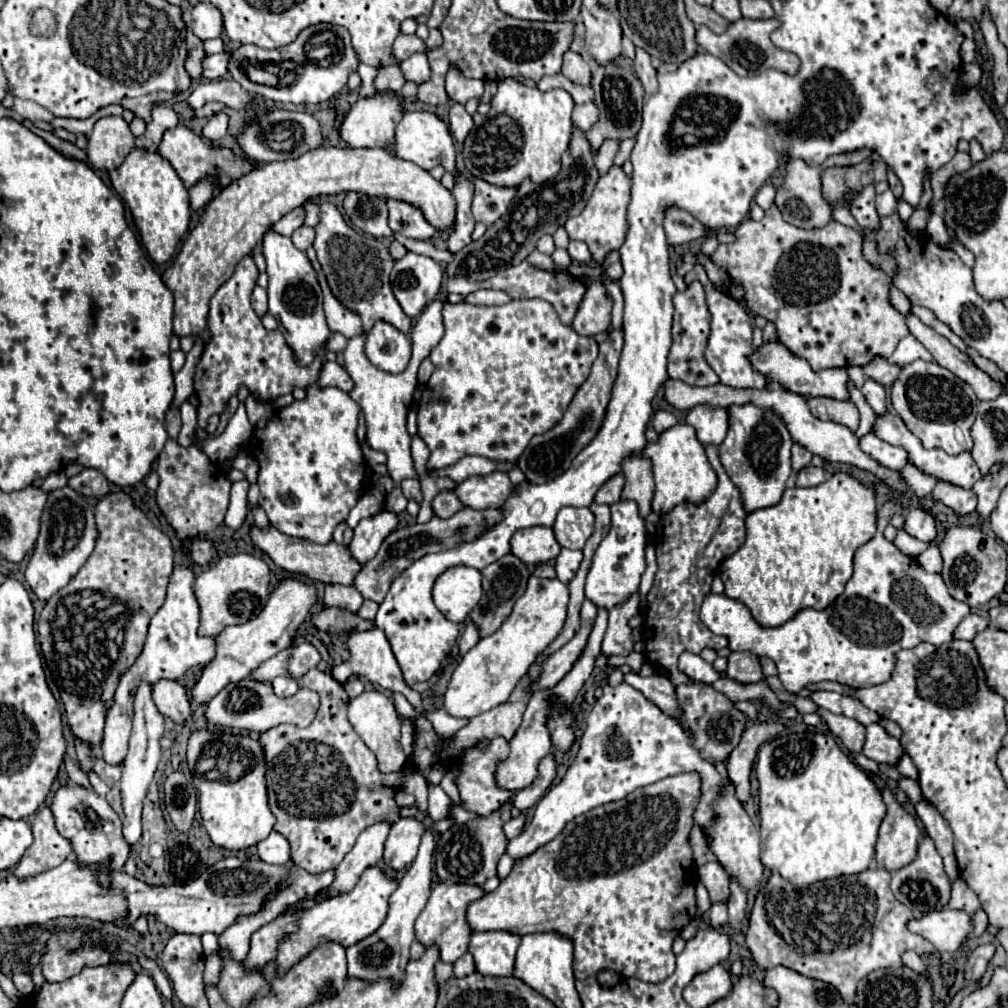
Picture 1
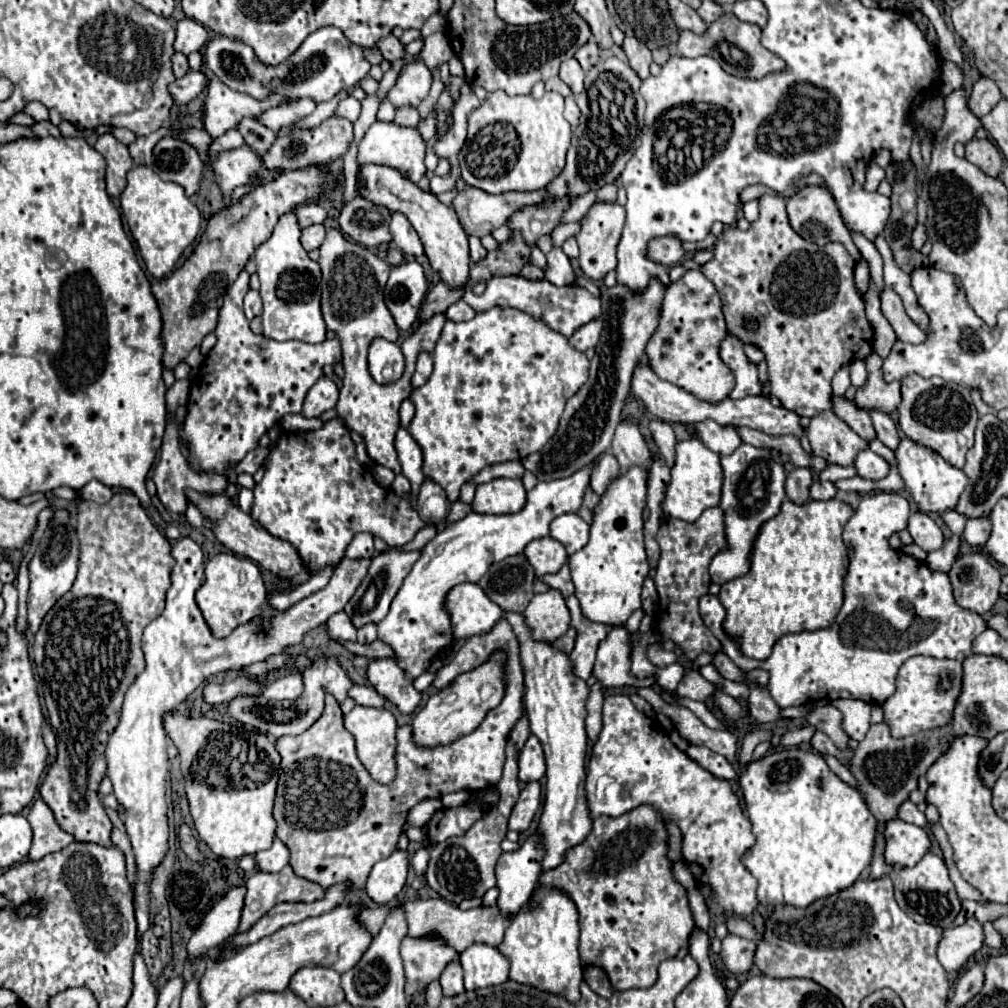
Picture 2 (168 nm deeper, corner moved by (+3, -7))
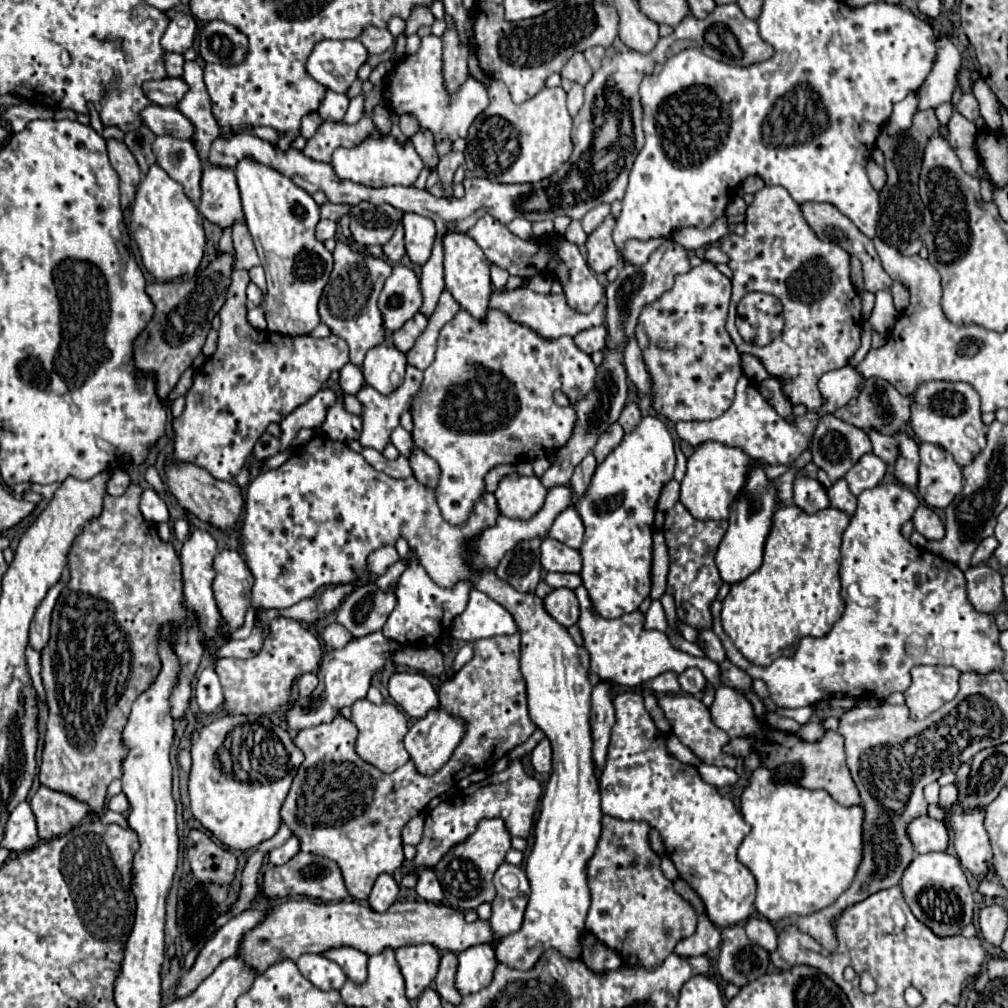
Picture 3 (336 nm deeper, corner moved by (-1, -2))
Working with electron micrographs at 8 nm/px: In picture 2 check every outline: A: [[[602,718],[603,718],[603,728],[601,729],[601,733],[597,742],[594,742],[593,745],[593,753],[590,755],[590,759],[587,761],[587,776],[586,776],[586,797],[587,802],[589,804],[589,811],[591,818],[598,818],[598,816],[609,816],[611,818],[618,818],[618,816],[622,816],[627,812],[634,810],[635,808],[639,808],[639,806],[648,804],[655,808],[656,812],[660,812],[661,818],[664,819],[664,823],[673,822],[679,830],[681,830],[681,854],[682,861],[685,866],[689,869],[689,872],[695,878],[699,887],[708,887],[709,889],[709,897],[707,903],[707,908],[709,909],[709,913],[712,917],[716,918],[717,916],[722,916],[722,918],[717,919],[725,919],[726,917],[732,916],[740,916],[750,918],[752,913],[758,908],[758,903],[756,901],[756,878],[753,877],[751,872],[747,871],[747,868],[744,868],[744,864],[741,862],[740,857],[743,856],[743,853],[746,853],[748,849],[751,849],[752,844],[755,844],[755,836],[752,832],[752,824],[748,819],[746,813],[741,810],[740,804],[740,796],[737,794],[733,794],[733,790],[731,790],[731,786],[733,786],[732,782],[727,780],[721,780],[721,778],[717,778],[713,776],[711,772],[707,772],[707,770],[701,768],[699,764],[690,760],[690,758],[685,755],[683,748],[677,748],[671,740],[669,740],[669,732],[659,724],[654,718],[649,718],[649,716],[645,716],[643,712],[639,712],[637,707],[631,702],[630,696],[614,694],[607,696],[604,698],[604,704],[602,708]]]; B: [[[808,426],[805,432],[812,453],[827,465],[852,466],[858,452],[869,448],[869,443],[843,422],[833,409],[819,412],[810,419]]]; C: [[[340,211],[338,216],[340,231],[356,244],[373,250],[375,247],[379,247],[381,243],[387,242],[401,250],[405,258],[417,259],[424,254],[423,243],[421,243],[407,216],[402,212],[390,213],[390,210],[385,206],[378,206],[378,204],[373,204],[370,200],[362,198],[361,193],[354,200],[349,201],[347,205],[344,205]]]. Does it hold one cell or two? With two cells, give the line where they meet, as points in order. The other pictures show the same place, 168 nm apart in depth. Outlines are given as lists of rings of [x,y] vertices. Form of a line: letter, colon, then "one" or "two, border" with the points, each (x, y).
A: one
B: one
C: two, border (392, 213), (389, 222), (392, 243)

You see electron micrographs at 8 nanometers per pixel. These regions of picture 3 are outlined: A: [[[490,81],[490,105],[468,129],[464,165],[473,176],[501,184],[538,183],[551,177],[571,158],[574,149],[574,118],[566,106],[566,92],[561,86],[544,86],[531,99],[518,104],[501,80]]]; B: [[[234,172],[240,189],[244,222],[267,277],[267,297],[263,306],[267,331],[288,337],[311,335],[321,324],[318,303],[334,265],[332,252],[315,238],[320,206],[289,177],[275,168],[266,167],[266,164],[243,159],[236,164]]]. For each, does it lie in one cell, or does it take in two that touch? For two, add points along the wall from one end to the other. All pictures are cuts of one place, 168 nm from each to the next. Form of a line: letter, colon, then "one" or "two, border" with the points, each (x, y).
A: one
B: one

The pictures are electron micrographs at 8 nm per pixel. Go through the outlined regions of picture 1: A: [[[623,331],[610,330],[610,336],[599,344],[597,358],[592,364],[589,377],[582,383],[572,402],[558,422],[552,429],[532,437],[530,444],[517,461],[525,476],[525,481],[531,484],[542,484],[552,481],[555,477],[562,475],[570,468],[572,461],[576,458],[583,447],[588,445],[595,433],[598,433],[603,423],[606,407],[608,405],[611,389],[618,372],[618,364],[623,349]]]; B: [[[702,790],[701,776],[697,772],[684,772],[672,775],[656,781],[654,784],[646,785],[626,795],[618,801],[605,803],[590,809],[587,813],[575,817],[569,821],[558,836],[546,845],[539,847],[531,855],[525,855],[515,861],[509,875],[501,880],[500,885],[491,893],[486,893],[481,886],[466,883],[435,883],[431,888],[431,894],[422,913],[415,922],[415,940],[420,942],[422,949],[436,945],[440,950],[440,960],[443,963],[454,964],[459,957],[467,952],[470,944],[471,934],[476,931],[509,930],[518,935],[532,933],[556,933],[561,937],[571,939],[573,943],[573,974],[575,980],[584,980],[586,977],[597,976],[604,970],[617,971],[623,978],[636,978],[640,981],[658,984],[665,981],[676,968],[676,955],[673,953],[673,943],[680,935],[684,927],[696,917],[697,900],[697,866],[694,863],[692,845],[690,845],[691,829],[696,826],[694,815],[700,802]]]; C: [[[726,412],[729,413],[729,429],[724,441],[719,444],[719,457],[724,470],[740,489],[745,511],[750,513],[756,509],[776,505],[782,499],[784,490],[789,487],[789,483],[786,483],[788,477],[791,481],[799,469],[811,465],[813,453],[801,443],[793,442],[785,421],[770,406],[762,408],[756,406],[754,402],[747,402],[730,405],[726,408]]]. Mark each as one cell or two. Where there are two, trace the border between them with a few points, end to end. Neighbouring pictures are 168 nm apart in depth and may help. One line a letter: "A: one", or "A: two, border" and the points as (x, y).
A: one
B: two, border (485, 893), (474, 900), (466, 909), (466, 917), (473, 931)
C: two, border (793, 442), (790, 449), (790, 467), (793, 474)

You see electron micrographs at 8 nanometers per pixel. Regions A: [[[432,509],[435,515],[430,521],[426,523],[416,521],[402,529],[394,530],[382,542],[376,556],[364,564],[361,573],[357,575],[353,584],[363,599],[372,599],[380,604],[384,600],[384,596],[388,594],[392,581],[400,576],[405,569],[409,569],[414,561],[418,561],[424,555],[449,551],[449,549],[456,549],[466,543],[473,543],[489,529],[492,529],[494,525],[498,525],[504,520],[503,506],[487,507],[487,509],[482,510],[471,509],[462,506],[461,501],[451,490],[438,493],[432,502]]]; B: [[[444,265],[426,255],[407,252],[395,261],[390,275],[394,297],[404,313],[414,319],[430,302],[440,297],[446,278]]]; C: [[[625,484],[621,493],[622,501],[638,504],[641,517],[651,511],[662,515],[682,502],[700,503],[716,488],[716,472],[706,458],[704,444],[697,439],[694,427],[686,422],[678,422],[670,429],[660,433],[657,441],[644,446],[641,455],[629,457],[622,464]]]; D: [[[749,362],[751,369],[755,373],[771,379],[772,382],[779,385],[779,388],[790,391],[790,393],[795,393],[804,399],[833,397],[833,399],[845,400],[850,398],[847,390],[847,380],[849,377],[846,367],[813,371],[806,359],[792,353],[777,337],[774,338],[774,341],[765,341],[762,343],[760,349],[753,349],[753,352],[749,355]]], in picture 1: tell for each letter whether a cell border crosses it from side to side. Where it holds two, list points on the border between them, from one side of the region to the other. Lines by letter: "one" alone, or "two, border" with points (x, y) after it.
A: two, border (463, 507), (447, 518), (437, 516), (435, 513)
B: one
C: two, border (640, 456), (650, 462), (654, 484), (650, 498), (651, 510)
D: one

